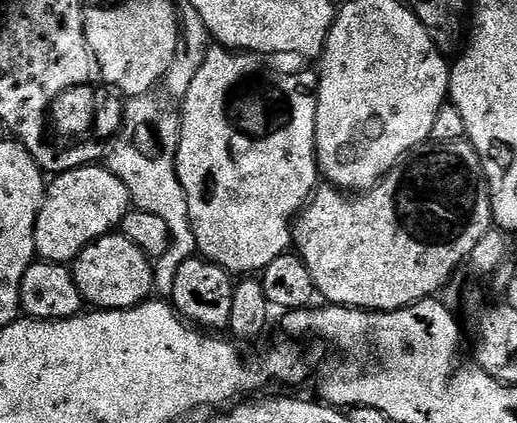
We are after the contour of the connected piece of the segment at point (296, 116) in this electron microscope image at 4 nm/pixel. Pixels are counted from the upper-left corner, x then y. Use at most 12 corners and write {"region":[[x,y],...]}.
{"region":[[212,46],[175,168],[197,252],[288,254],[321,179],[314,74]]}

